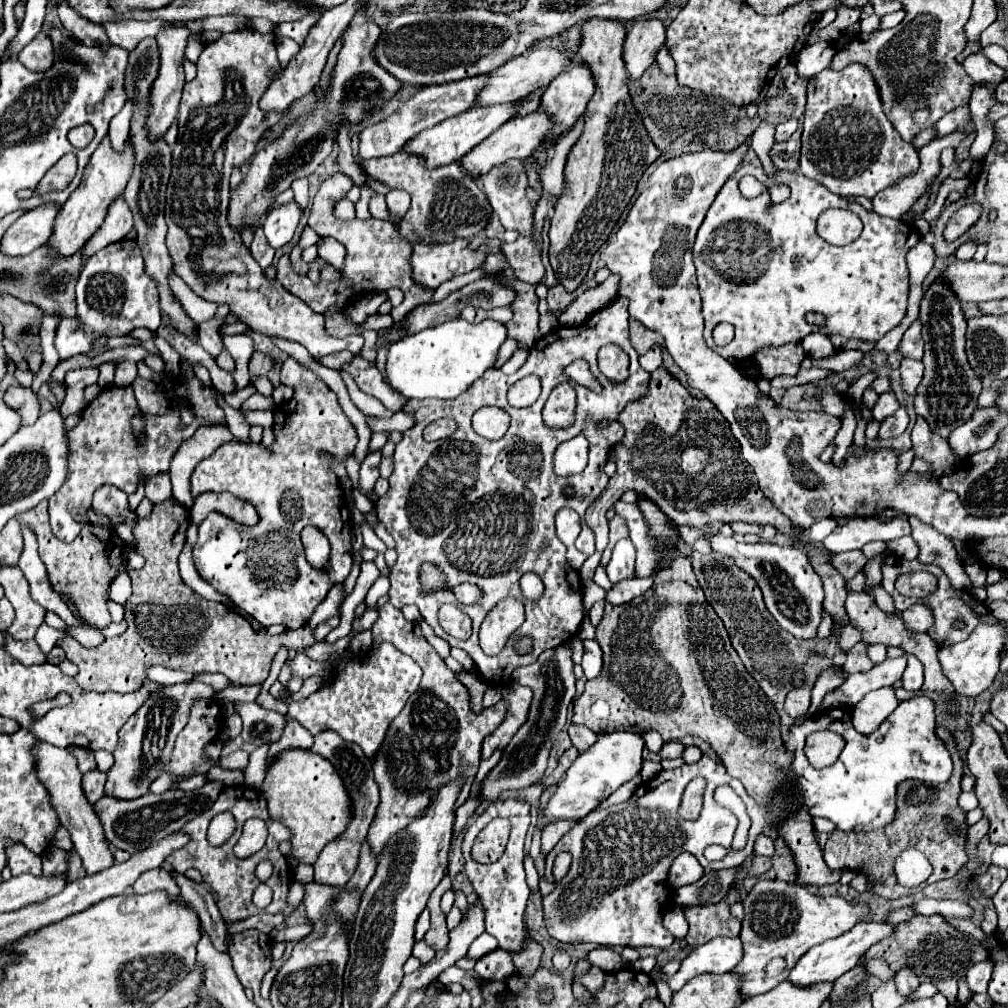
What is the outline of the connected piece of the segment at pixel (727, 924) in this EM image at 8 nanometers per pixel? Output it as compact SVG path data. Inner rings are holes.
M725 897L715 905L685 907L685 919L689 921L685 943L695 949L713 937L737 937L741 931L741 923L731 915L731 903L733 901Z

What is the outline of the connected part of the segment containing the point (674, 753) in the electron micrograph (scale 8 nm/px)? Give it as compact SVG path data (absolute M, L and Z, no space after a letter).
M671 741L671 743L665 743L665 745L663 745L663 749L659 751L659 755L661 755L663 759L675 759L675 757L681 757L683 749L685 749L683 743Z

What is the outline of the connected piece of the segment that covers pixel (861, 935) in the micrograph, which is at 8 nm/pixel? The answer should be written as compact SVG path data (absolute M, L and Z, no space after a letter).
M861 921L851 931L843 933L841 937L829 939L827 943L821 943L819 947L813 947L811 951L807 951L807 955L803 955L803 959L799 959L799 963L795 965L795 969L791 969L789 981L797 983L797 985L813 985L813 983L819 983L819 981L835 981L843 973L847 973L849 969L853 969L857 965L859 957L863 957L867 953L867 949L871 949L881 939L891 937L893 933L895 933L895 927L889 925L889 923Z

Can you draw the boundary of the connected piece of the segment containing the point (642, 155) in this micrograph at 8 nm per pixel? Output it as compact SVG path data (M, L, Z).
M585 19L581 25L579 57L591 63L595 71L595 95L587 105L585 129L567 157L565 189L555 205L555 215L549 229L549 259L557 281L575 291L587 275L591 255L607 241L625 207L637 189L637 181L645 169L661 155L649 139L641 117L637 115L627 85L623 65L625 27L617 19Z

